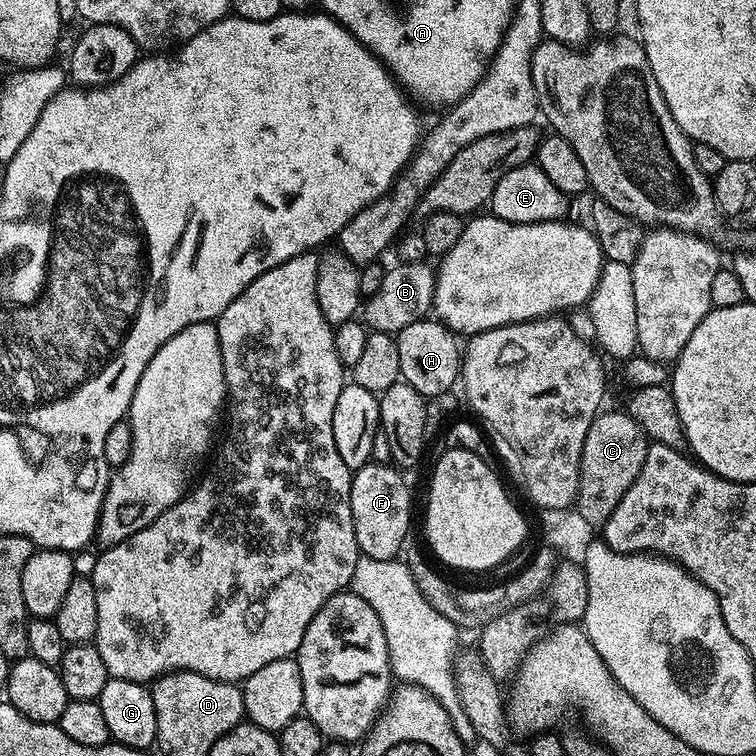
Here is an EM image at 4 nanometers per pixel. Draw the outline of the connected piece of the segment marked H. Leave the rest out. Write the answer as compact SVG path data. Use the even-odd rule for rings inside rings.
M421 318L410 322L400 332L395 333L398 342L398 358L402 361L400 375L418 394L426 398L452 392L462 376L462 348L451 328L444 327L435 318Z

